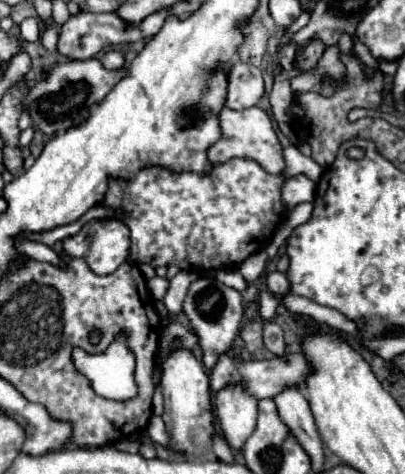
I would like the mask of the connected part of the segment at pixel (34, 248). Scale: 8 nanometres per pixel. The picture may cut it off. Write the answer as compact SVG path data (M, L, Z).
M16 239L16 249L36 261L46 261L50 265L56 265L56 267L66 267L64 259L48 245L42 245L42 243L34 243L34 241L26 241L26 239Z

